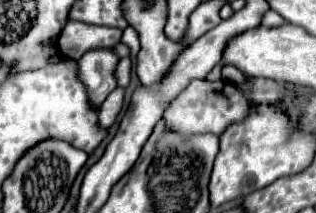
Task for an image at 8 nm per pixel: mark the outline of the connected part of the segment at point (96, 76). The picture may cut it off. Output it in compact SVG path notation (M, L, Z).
M91 49L79 59L81 81L87 85L93 105L101 105L117 87L117 63L119 55L113 49Z

